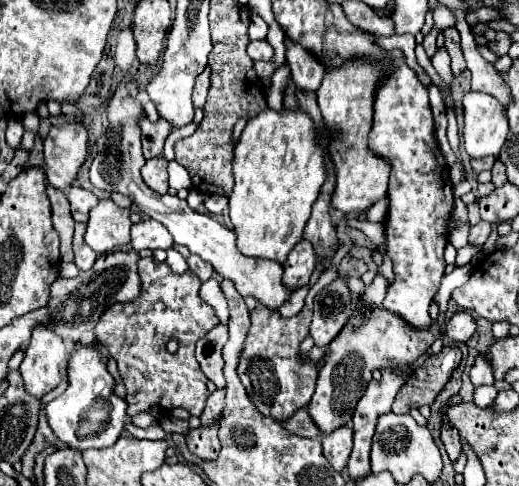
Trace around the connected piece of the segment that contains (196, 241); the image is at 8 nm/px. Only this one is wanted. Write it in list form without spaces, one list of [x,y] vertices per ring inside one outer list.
[[[137,80],[117,84],[107,104],[109,128],[103,136],[95,140],[97,154],[91,160],[91,168],[89,168],[91,184],[99,190],[121,192],[127,198],[131,198],[131,202],[139,208],[141,214],[161,222],[171,232],[175,244],[187,246],[191,254],[197,254],[205,262],[209,262],[221,278],[227,278],[235,284],[241,296],[255,296],[269,310],[279,310],[279,306],[287,302],[291,296],[291,292],[281,284],[281,276],[283,276],[281,264],[271,262],[271,260],[255,260],[255,258],[243,256],[237,250],[237,244],[235,244],[237,238],[233,230],[225,228],[223,224],[219,224],[215,218],[207,214],[191,210],[187,200],[179,200],[177,196],[171,196],[171,194],[157,194],[143,182],[141,166],[145,164],[145,158],[141,152],[139,120],[145,116],[145,110],[143,110],[143,104],[137,100],[137,94],[139,94]]]

